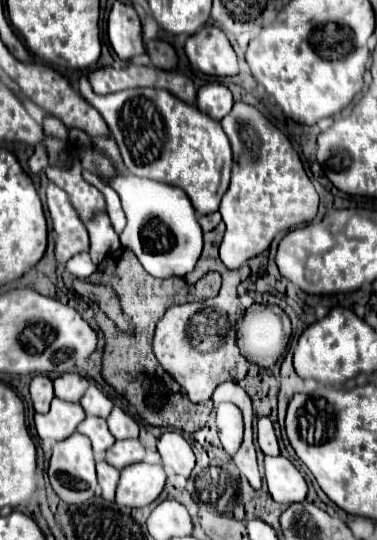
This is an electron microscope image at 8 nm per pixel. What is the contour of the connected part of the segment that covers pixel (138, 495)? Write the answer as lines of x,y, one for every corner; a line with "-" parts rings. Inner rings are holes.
138,462
130,464
120,472
120,482
116,488
116,504
140,508
154,502
166,482
166,472
162,466

